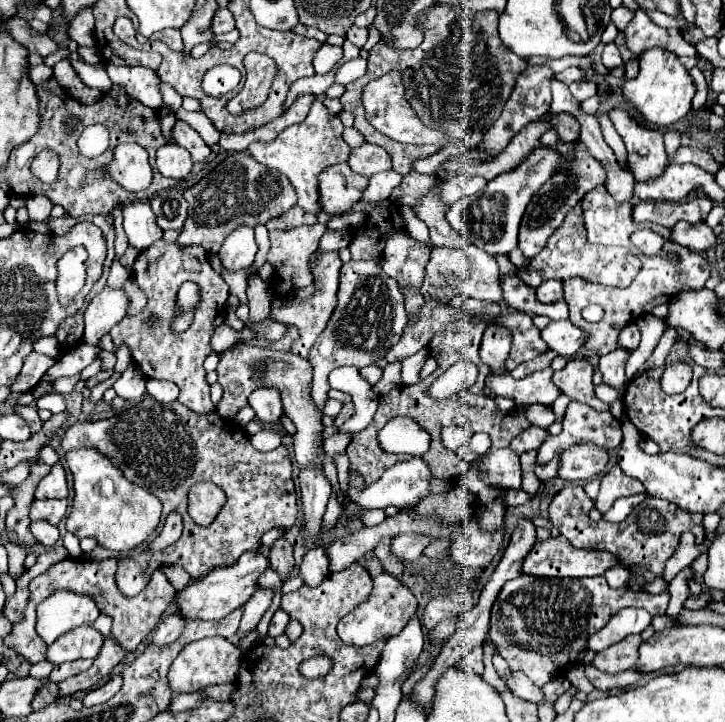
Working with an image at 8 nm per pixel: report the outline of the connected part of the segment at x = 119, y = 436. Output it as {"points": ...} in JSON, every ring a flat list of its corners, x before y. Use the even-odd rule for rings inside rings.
{"points":[[145,396,137,406,107,420,75,422,63,436,63,448,67,452,75,448,95,448,107,456,129,482,159,496,163,518,171,510,183,516,183,536,161,552,145,554,143,570,135,570,139,568,137,562,119,562,117,588,125,596,143,590,151,572,165,564,179,564,193,580,213,568,231,566,243,552,259,550,261,536,267,530,275,526,291,528,297,520,299,506,287,448,279,446,271,452,257,452,243,428,233,420,225,420,223,424,223,418,219,418,217,412,211,416,199,416,179,400,159,404,151,396],[197,482,213,482,227,494,219,520,209,528,195,526,187,514,187,494,191,484]]}

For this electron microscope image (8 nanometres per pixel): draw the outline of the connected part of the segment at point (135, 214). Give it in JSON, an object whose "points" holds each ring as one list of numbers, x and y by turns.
{"points":[[147,200,131,202,123,208,123,228,129,238,129,244,137,250,149,248,153,242,161,240,163,230,155,222,155,214,151,212,151,206]]}

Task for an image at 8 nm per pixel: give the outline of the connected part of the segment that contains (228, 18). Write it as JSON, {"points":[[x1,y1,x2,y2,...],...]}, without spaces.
{"points":[[221,8,215,12,213,22,211,22,211,30,213,34,223,34,223,32,231,32,235,28,235,18,227,8]]}

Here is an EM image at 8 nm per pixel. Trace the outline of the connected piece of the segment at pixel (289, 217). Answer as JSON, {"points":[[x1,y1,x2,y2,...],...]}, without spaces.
{"points":[[295,204,291,210,287,210,285,214,269,220,265,226,269,230,287,230,287,228,295,228,299,224,315,224,315,222,317,222,315,214,307,214,303,208,299,208]]}

